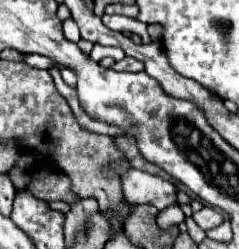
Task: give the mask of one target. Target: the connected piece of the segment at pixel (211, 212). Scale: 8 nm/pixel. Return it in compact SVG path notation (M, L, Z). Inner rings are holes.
M205 205L201 211L193 213L193 219L195 219L195 223L197 223L201 229L205 229L205 231L217 227L217 225L223 221L223 217L221 217L213 207L209 207L209 205Z

